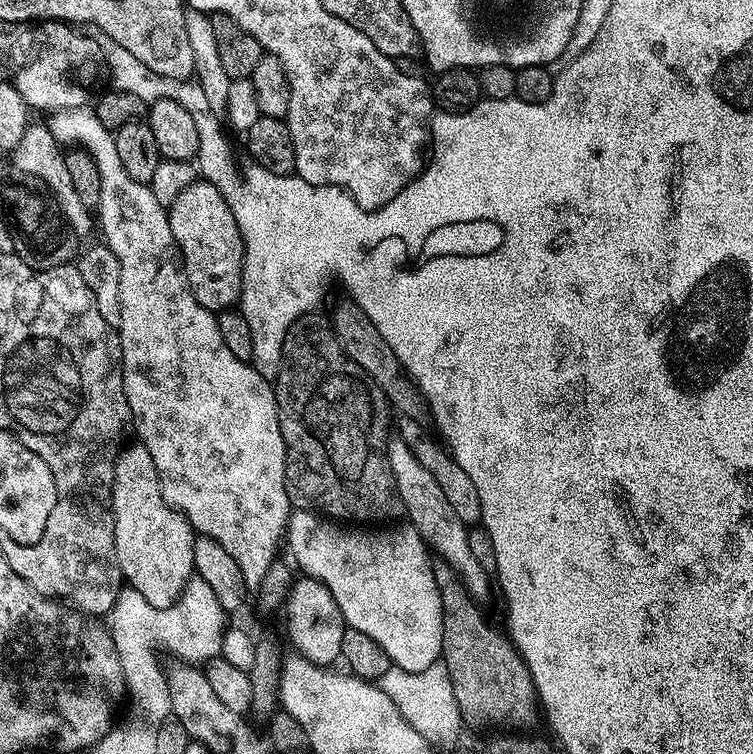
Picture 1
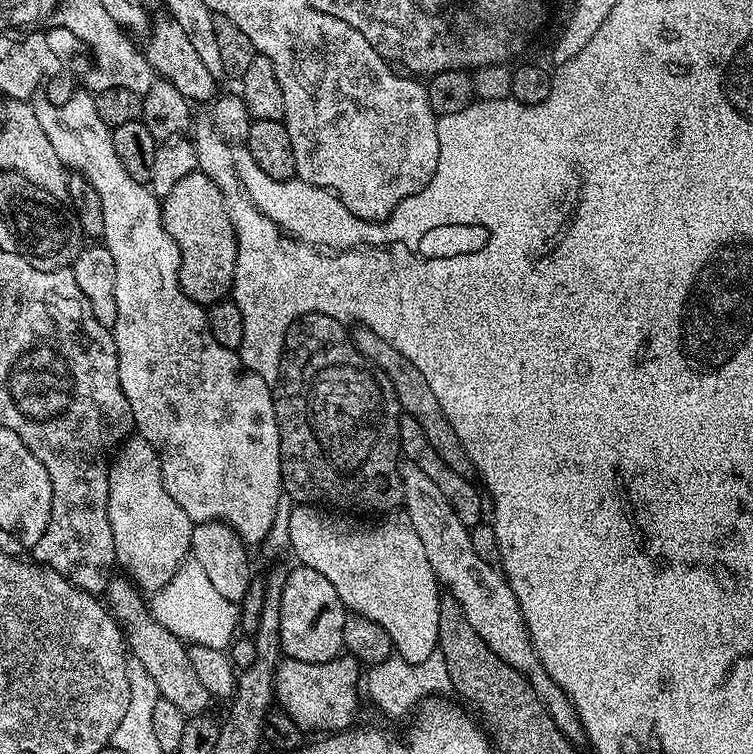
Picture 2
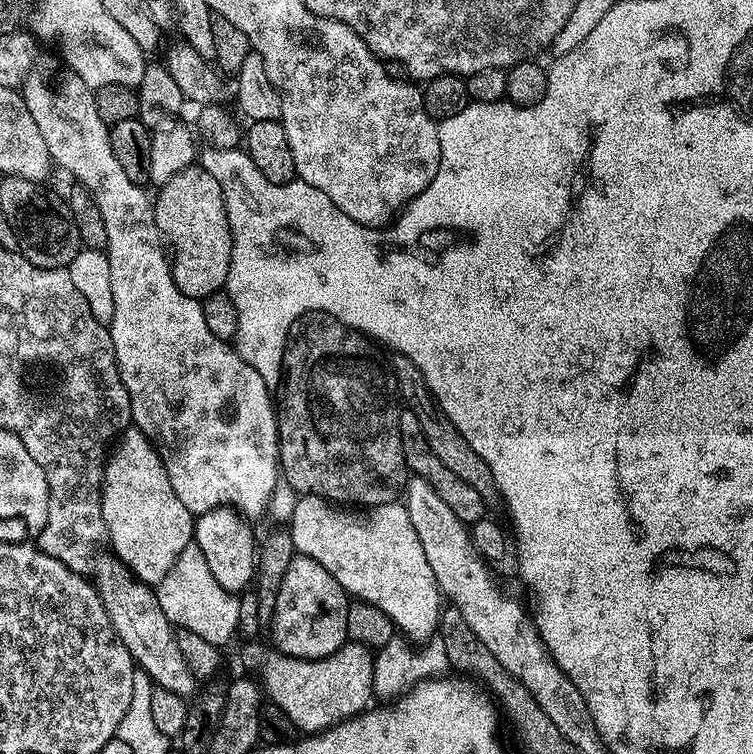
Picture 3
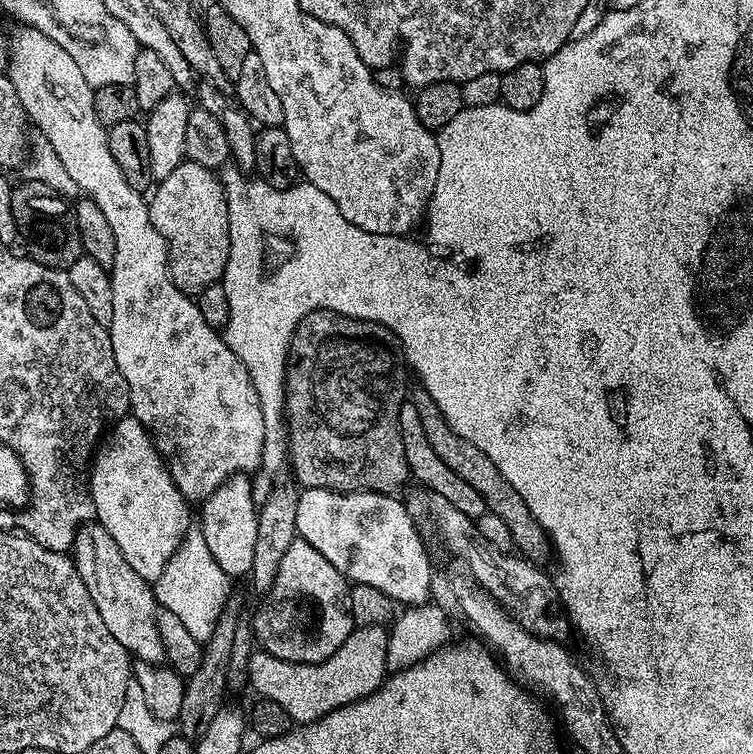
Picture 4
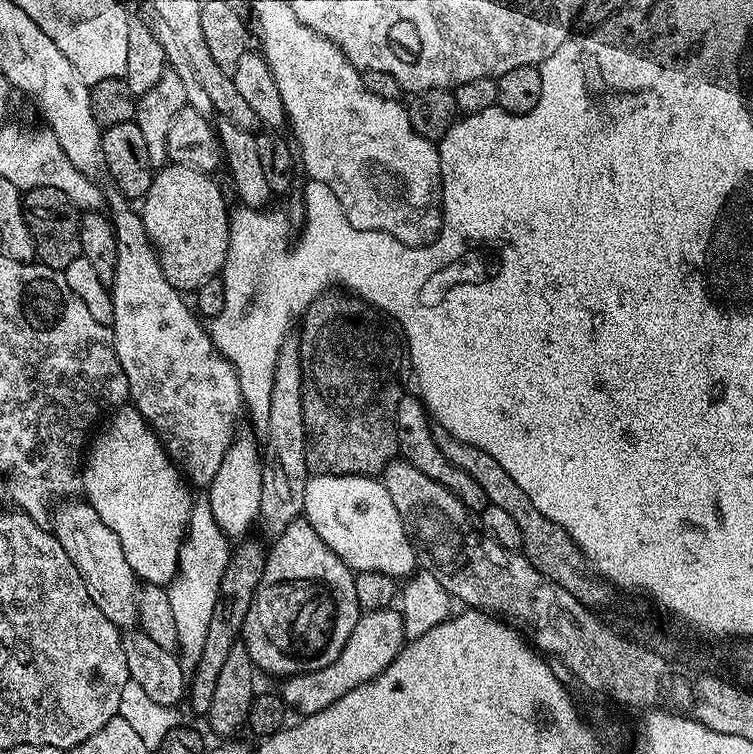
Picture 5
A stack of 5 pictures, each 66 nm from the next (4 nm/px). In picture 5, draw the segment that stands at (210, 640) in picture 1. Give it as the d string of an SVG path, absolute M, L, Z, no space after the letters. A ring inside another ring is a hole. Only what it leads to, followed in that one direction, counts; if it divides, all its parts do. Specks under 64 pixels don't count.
M207 498L193 499L188 530L180 544L176 579L167 585L170 607L174 609L174 623L178 626L178 655L185 669L195 669L198 658L202 658L206 629L210 626L210 614L214 614L214 606L218 602L229 555L229 537L218 526L218 518L214 518L210 502Z

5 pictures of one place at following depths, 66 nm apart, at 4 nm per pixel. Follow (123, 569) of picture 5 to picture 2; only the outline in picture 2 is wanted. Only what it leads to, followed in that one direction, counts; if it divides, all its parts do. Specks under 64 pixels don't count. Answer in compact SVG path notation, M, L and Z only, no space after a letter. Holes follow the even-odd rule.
M109 579L106 607L116 617L116 622L126 637L131 655L144 667L145 674L149 676L145 677L150 681L153 689L159 692L160 698L168 699L178 706L178 710L184 712L186 717L207 713L210 697L206 686L202 686L202 682L198 679L198 674L194 674L194 666L190 666L185 642L177 639L166 626L155 619L146 600L144 604L143 598L140 597L141 589L131 579L123 579Z

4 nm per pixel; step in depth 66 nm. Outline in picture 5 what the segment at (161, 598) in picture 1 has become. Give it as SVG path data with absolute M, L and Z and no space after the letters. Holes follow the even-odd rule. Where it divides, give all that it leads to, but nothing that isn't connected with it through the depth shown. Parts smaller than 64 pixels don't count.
M121 406L111 413L107 423L95 433L87 449L82 471L83 495L87 503L92 505L98 518L102 518L102 522L106 522L106 526L110 526L114 534L118 534L118 542L122 542L122 554L126 554L126 562L130 562L137 577L149 584L161 586L171 584L176 579L180 544L184 540L184 533L188 530L194 496L193 493L188 493L189 485L185 477L173 464L168 451L137 408Z

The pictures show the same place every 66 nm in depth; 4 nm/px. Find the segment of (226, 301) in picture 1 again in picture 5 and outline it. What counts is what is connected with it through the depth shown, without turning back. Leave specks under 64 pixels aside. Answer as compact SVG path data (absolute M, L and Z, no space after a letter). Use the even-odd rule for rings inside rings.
M169 162L153 175L150 190L138 208L146 234L156 248L162 274L181 294L195 293L202 282L217 279L228 256L230 207L224 201L223 190L212 179L207 172Z

